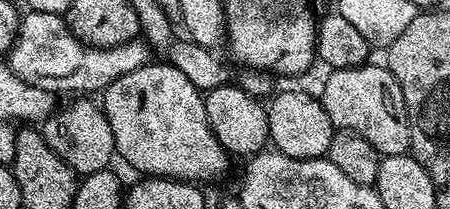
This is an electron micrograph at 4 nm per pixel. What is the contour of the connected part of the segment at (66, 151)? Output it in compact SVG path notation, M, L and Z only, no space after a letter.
M84 95L69 101L72 102L69 105L61 104L42 122L46 143L54 151L54 155L61 157L78 175L97 173L109 168L113 164L112 157L114 161L117 156L117 151L114 131L110 131L110 123L103 108Z

